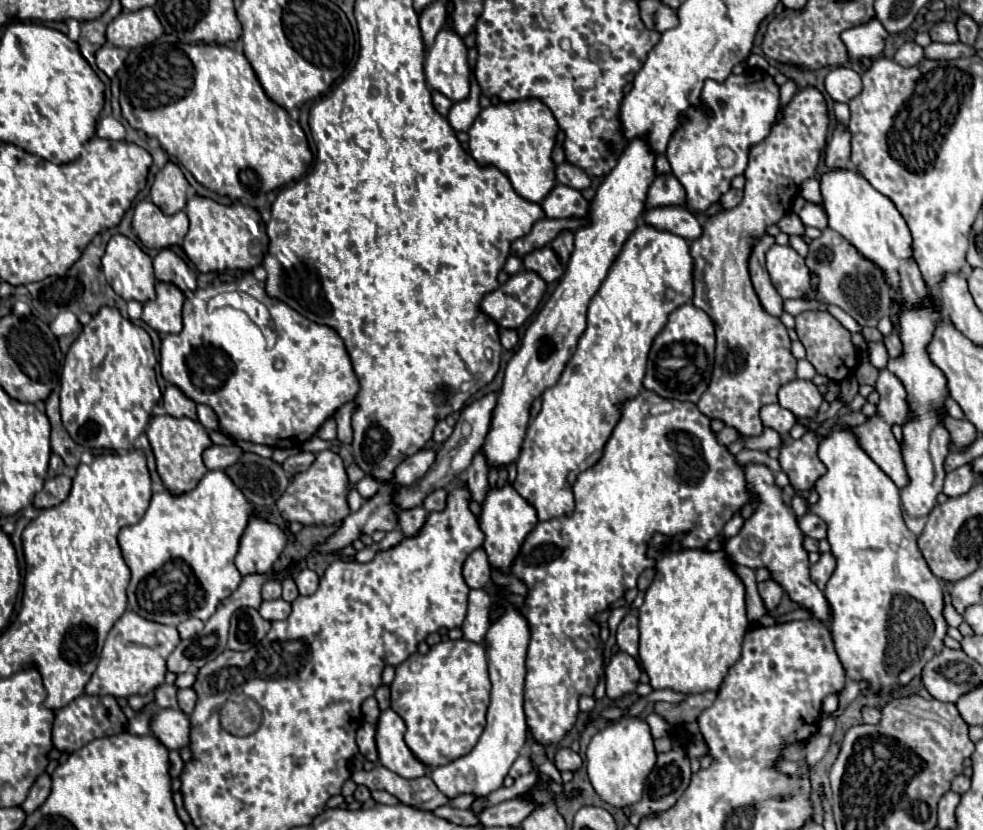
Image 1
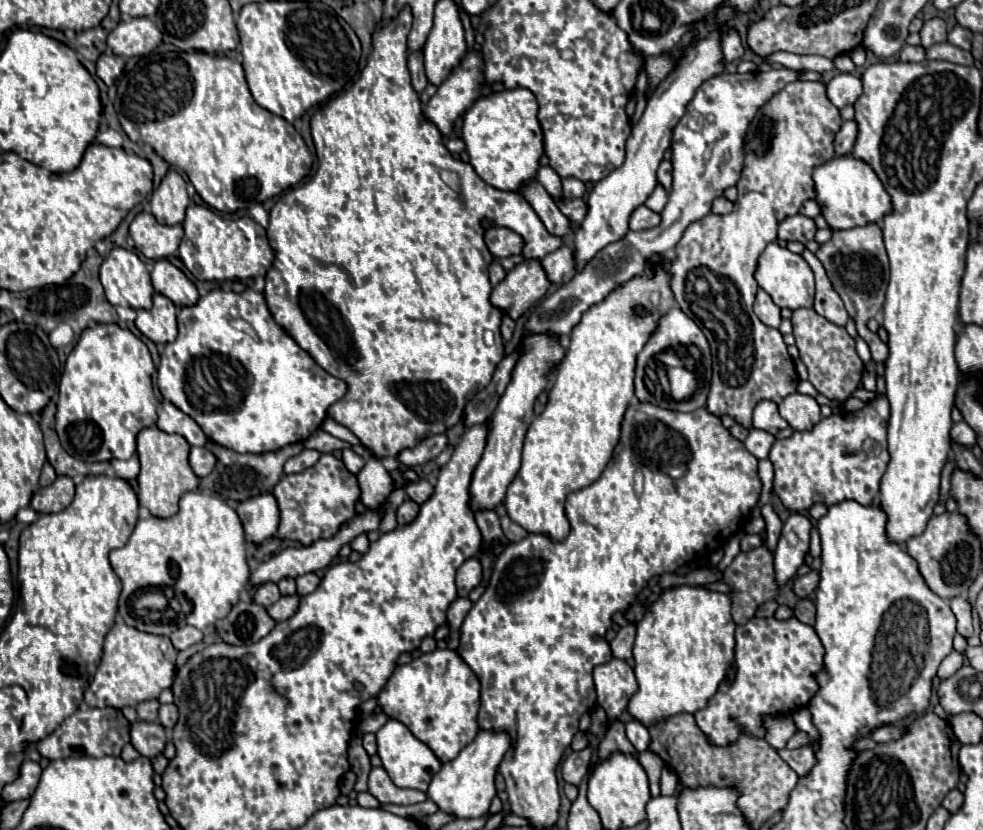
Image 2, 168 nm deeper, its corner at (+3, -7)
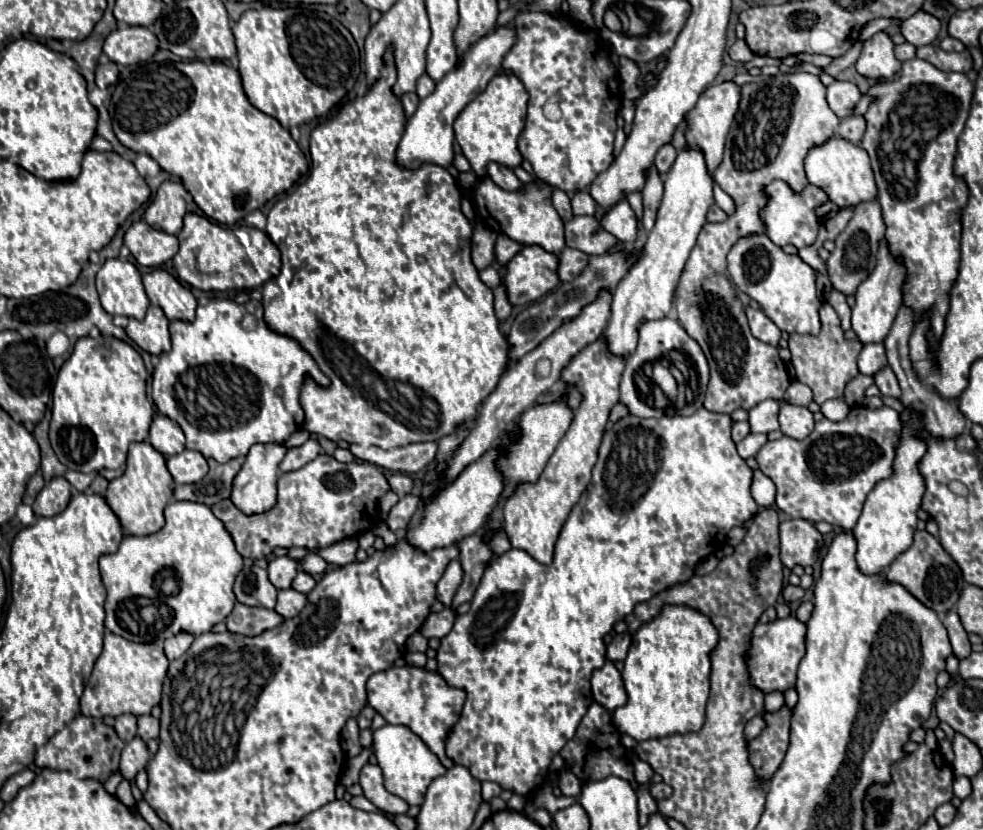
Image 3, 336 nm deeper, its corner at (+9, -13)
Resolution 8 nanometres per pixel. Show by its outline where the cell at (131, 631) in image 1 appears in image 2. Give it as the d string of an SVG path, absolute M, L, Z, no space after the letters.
M117 621L113 625L113 629L109 631L109 635L105 637L105 649L103 649L103 659L99 663L99 669L93 677L93 683L89 685L89 693L85 693L85 703L91 707L135 707L141 701L149 701L149 699L157 699L159 693L163 689L169 689L173 683L173 675L175 675L175 659L177 659L177 651L171 645L171 641L167 637L161 635L149 635L149 633L141 633L129 625L125 625L123 621Z

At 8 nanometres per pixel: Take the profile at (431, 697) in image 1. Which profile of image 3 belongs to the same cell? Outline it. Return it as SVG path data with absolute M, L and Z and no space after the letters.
M405 665L405 667L389 667L387 671L379 671L371 675L367 681L367 695L369 695L369 707L373 707L387 723L409 727L415 735L421 737L421 741L439 757L439 761L447 769L453 765L451 759L447 759L447 753L443 751L443 739L447 739L447 731L455 727L455 719L459 719L459 711L463 711L463 699L467 697L463 689L447 687L447 683L443 683L443 677L437 671L427 671L425 667Z

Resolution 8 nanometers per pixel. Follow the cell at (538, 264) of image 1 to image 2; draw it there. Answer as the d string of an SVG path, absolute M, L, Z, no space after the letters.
M563 245L557 251L545 255L541 259L541 263L543 263L543 269L547 271L549 281L553 281L553 283L563 285L563 283L571 281L577 273L577 269L575 269L575 251L569 245Z

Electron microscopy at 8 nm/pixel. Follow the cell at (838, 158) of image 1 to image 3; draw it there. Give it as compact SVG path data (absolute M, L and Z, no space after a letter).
M849 115L849 117L845 117L839 123L835 135L839 135L841 139L847 139L847 141L851 141L851 143L857 145L861 141L861 137L863 137L863 131L865 131L865 119L861 115L859 117Z

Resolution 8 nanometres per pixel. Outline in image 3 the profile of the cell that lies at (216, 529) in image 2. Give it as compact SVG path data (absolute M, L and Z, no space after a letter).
M171 501L167 505L167 523L161 531L143 537L127 535L117 553L99 559L99 569L107 587L105 613L111 631L117 631L121 637L127 635L123 633L123 617L117 617L117 603L129 597L151 597L175 611L175 621L169 625L171 633L185 631L197 637L211 631L215 623L225 621L233 611L233 583L243 569L243 557L211 507L191 501Z

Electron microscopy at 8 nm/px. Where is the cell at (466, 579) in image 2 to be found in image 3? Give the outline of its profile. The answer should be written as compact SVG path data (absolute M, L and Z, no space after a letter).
M451 561L443 573L443 577L437 583L437 599L443 605L451 605L451 599L455 597L455 591L459 589L459 583L463 581L463 567L459 561Z

